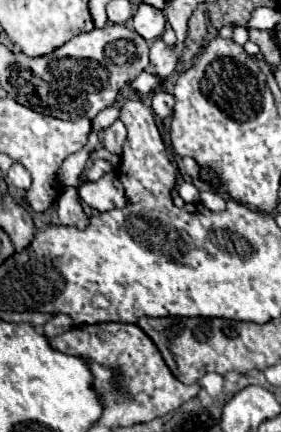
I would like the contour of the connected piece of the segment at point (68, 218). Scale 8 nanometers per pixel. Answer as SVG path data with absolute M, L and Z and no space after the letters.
M65 187L59 203L57 203L57 215L61 225L85 229L89 225L89 215L83 209L83 203L79 199L77 187Z

